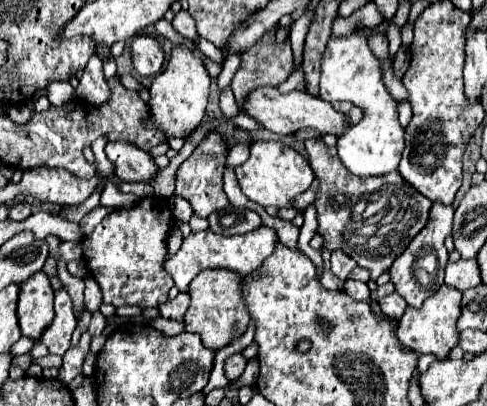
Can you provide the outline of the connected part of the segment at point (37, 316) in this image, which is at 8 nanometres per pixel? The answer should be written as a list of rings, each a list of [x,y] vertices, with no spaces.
[[[44,271],[34,273],[34,277],[26,279],[20,287],[18,297],[18,325],[20,333],[38,341],[42,331],[54,319],[54,291],[50,287],[48,275]]]

